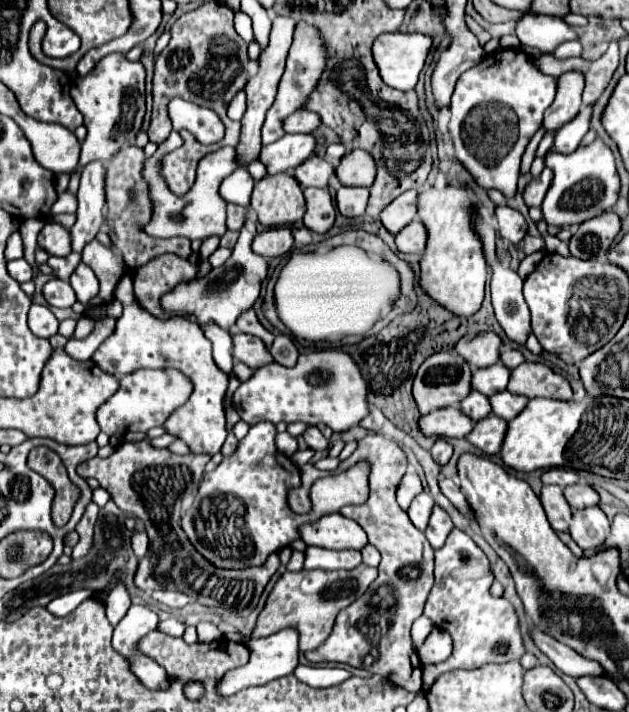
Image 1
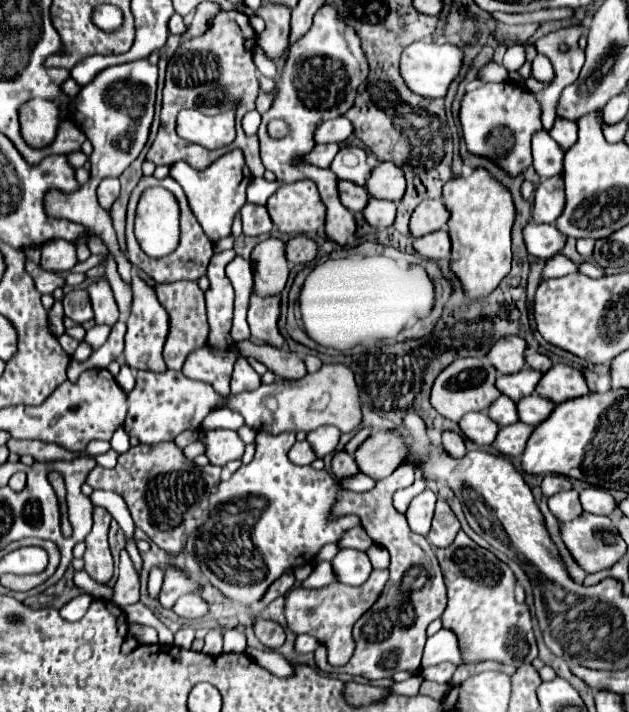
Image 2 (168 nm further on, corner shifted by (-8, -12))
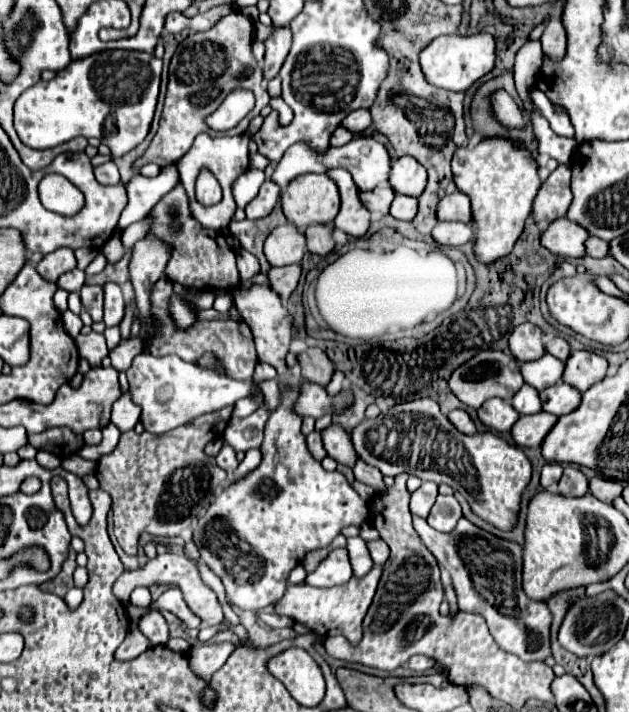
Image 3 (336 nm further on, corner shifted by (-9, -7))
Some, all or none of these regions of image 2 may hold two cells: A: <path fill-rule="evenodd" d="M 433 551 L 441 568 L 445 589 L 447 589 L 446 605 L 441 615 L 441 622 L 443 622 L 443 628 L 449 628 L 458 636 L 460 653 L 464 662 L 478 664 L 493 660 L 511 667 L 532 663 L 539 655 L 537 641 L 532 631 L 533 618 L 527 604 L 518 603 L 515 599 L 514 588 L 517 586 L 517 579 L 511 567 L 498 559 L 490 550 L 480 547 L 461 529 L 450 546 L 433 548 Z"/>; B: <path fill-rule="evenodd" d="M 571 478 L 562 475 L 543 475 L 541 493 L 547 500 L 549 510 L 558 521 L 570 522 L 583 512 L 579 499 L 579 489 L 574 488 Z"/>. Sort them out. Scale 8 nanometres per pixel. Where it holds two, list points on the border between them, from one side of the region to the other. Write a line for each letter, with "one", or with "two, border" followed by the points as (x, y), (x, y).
A: one
B: two, border (573, 487), (553, 493), (546, 499)

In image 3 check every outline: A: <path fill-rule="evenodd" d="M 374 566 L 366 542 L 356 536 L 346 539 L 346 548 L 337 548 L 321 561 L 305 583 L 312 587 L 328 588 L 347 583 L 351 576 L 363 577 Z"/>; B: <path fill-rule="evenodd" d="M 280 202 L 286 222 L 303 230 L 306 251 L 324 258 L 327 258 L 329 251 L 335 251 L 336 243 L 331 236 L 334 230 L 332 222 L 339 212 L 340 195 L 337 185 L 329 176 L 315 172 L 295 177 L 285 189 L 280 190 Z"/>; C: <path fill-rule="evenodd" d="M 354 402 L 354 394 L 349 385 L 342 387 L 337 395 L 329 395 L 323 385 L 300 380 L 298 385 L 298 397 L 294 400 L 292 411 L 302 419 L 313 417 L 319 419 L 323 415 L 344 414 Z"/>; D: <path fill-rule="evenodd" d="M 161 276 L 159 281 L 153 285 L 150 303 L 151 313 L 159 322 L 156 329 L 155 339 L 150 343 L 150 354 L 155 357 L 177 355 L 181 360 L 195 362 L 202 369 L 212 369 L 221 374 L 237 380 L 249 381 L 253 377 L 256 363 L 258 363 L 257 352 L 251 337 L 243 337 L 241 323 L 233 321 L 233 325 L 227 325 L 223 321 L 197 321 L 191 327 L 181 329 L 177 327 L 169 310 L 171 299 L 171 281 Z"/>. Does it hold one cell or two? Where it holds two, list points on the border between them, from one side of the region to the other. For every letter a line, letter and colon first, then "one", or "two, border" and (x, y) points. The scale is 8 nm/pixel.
A: two, border (346, 548), (349, 562), (353, 575)
B: two, border (331, 224), (314, 223), (302, 229)
C: one
D: two, border (193, 361), (203, 352), (212, 351), (217, 356), (226, 373)

